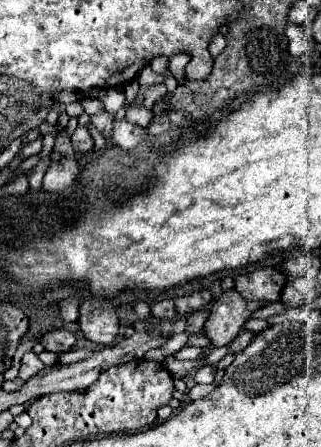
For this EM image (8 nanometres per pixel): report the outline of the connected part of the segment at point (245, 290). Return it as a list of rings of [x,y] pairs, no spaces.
[[[259,268],[253,274],[241,274],[235,278],[235,290],[245,300],[277,302],[285,286],[285,274],[275,268]]]

